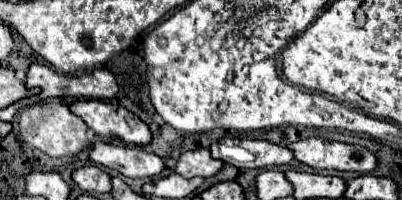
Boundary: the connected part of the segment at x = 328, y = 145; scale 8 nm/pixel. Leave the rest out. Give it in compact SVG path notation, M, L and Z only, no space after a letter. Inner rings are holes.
M301 139L289 145L295 159L313 169L333 169L333 171L355 171L369 173L377 167L375 155L359 145L347 145L337 141Z

